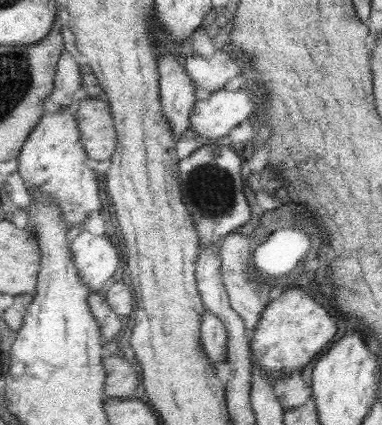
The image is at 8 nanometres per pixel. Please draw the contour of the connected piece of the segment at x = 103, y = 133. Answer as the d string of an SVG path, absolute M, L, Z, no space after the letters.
M85 98L74 108L78 139L88 159L106 161L113 152L116 134L110 108L103 98Z

